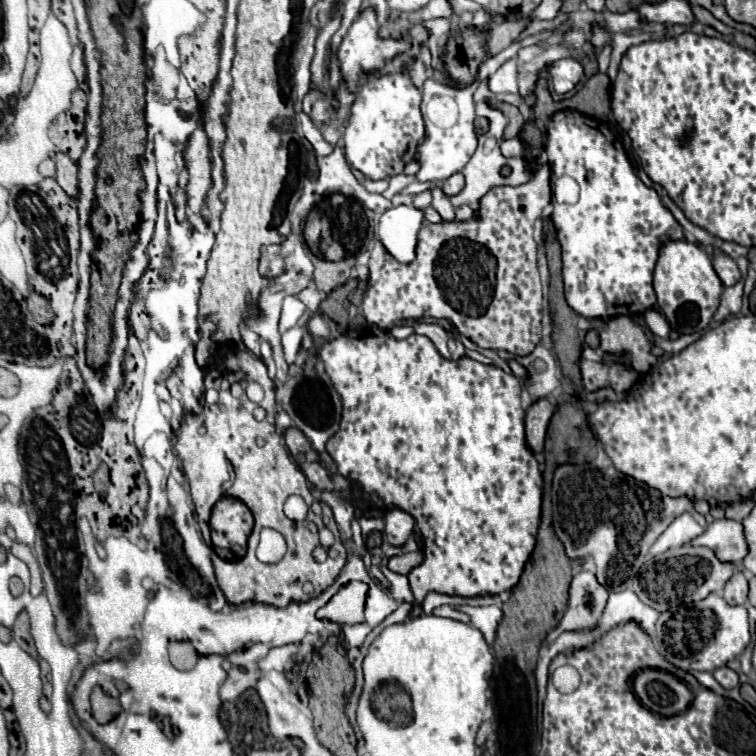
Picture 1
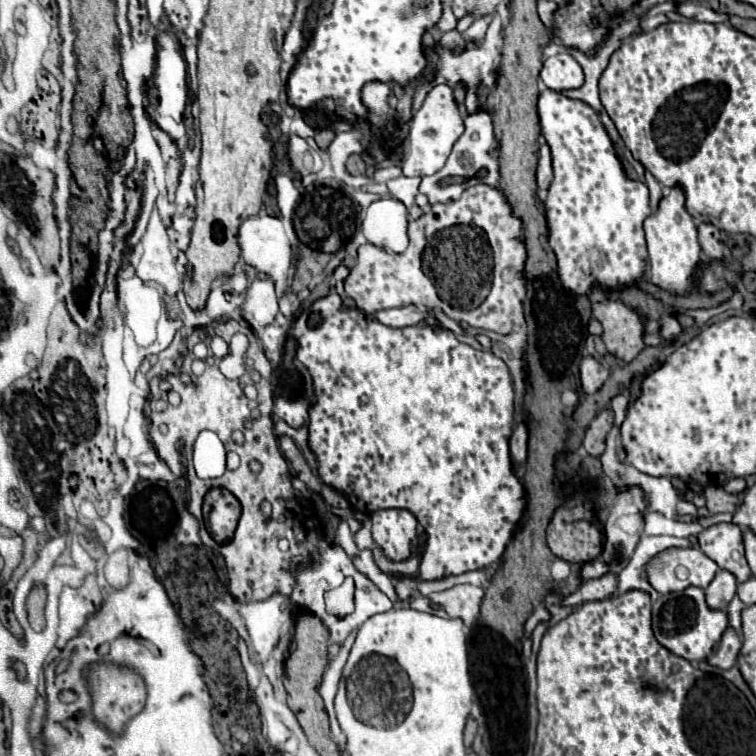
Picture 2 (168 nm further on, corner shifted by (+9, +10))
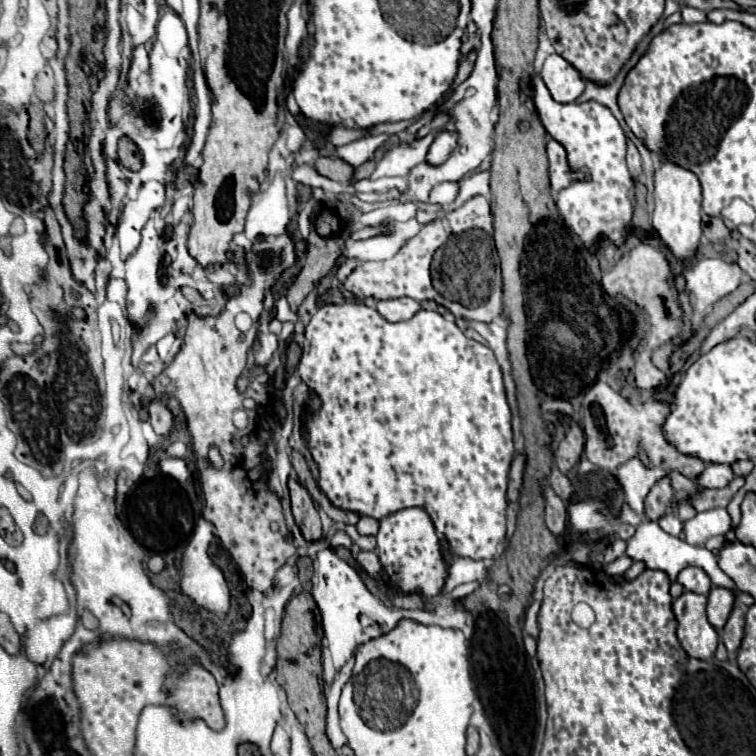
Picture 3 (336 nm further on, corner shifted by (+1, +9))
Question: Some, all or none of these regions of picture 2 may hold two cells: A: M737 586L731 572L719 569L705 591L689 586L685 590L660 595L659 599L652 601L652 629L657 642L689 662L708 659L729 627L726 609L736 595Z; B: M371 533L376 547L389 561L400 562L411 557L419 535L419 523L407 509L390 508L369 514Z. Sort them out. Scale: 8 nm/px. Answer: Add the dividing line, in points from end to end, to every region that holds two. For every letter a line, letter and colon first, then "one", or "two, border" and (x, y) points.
A: two, border (704, 591), (704, 600), (712, 609), (725, 611)
B: one

